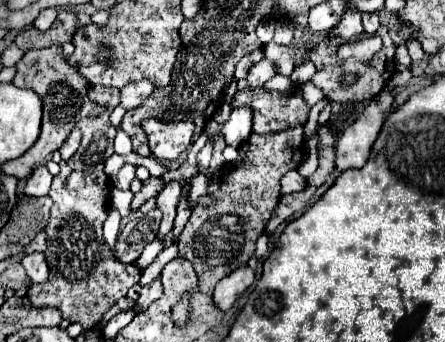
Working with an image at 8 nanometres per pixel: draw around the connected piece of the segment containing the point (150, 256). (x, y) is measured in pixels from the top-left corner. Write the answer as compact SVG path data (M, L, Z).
M154 238L154 242L150 242L146 248L144 248L144 252L140 254L140 258L136 260L136 268L138 270L142 270L144 266L148 266L160 252L162 252L162 248L164 248L164 238Z

